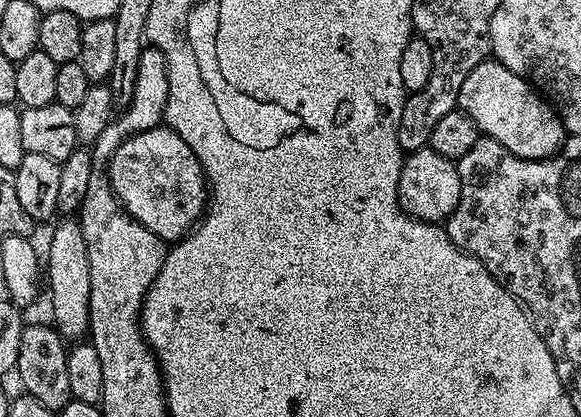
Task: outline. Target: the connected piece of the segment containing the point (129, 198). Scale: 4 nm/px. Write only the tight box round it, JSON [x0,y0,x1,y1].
[106,124,208,244]

